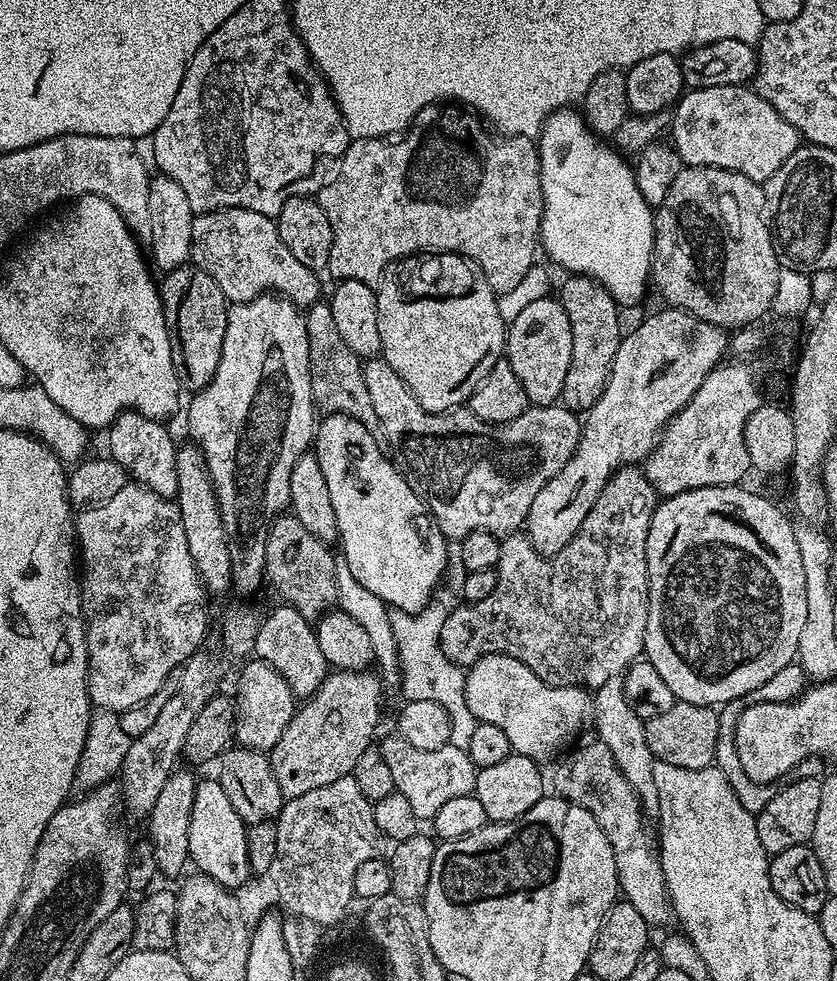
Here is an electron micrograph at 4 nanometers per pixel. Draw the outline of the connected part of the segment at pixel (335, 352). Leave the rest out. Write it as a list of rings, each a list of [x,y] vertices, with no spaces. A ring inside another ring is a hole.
[[[317,302],[307,309],[304,321],[308,331],[308,369],[312,375],[312,402],[321,413],[340,412],[361,420],[367,428],[379,429],[380,419],[374,414],[374,402],[370,402],[370,390],[366,390],[364,364],[361,357],[346,346],[338,326],[334,323],[331,303]]]

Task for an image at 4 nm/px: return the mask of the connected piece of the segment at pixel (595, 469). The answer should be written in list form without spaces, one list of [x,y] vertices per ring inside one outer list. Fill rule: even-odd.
[[[664,306],[661,309],[661,312],[646,317],[633,332],[623,333],[606,386],[598,402],[594,402],[592,409],[583,417],[580,441],[574,454],[565,461],[562,470],[554,474],[554,478],[550,478],[538,494],[534,494],[534,502],[530,502],[526,535],[534,550],[544,556],[558,554],[558,550],[571,542],[582,522],[586,522],[594,502],[598,502],[598,494],[602,494],[612,473],[625,466],[639,465],[652,453],[668,421],[678,414],[678,410],[682,410],[682,406],[686,406],[686,402],[690,402],[694,390],[706,382],[706,374],[714,371],[717,364],[725,359],[729,336],[725,329],[702,322],[702,318],[683,312],[681,308]]]

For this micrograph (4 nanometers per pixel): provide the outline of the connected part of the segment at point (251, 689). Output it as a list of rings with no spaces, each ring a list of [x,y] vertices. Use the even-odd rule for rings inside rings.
[[[249,659],[243,665],[236,680],[236,731],[234,740],[241,748],[253,748],[256,752],[271,753],[273,746],[282,738],[282,730],[290,726],[290,718],[298,707],[286,678],[278,674],[265,660]],[[249,663],[249,664],[248,664]],[[248,664],[248,665],[247,665]]]

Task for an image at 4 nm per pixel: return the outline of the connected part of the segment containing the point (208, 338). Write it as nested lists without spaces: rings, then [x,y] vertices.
[[[191,262],[175,268],[173,272],[167,273],[159,281],[160,301],[164,303],[164,317],[168,333],[172,339],[172,357],[176,373],[181,385],[189,388],[189,393],[195,394],[204,388],[214,378],[218,370],[218,362],[222,358],[222,342],[226,338],[226,322],[228,321],[228,310],[230,301],[222,294],[218,282],[206,274],[206,270]]]

